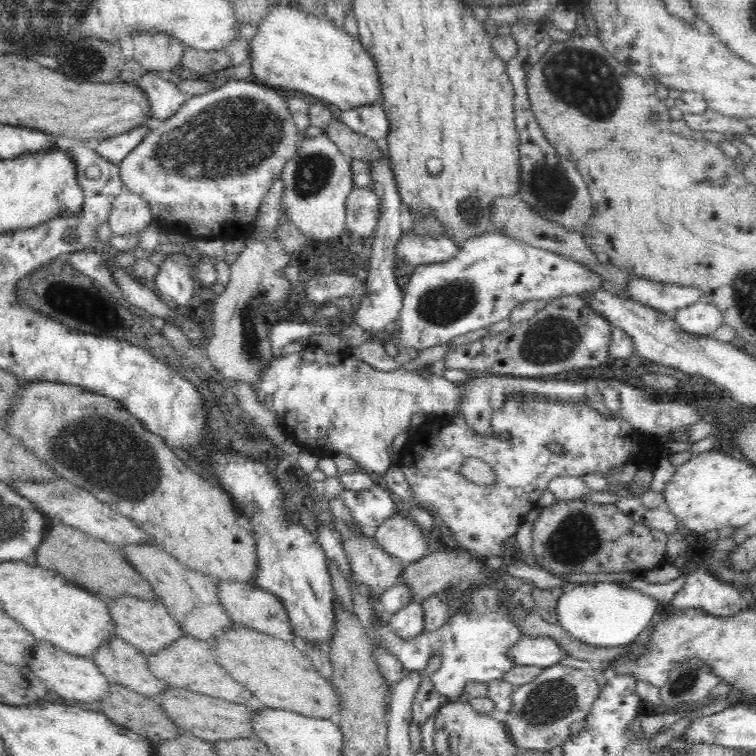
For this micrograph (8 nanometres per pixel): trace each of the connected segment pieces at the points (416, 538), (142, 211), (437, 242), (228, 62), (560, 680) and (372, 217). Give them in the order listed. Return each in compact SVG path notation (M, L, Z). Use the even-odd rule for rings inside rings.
M402 513L385 520L376 530L375 540L380 547L404 568L428 555L428 544L414 520Z
M124 190L114 200L108 222L113 235L136 236L153 223L153 213L141 195Z
M406 230L399 238L397 258L416 267L421 264L444 262L454 258L460 245L446 235L414 235Z
M186 47L180 65L188 68L192 73L204 77L205 74L227 70L234 66L235 62L223 51L204 51Z
M561 664L546 667L536 680L514 688L511 696L513 705L511 711L505 716L503 723L507 726L512 742L521 750L549 751L555 745L562 745L564 740L572 735L570 726L573 722L585 720L586 716L590 714L600 691L594 678L588 678L583 670L562 666Z
M354 188L346 200L347 233L370 236L380 220L381 201L371 188Z

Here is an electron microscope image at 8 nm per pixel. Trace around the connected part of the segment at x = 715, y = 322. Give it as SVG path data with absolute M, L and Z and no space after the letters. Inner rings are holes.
M707 300L695 302L675 311L672 315L684 332L702 337L714 334L713 332L724 324L721 312Z

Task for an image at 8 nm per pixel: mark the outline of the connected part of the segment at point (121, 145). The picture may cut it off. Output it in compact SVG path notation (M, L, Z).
M144 126L112 136L112 138L99 141L94 149L102 158L119 163L142 142L142 139L150 133L151 129L152 126Z

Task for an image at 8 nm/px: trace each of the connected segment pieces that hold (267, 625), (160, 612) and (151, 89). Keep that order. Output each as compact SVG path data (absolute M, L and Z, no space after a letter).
M216 580L216 583L218 599L235 624L256 629L258 632L276 636L290 643L296 638L289 623L288 613L276 596L270 595L270 592L255 586L252 582Z
M122 596L116 600L107 600L107 604L116 636L128 641L146 655L165 649L183 635L180 625L158 600L141 600L134 596Z
M148 71L138 80L138 87L148 97L151 119L159 123L176 114L176 111L187 101L188 96L173 84L166 74Z

